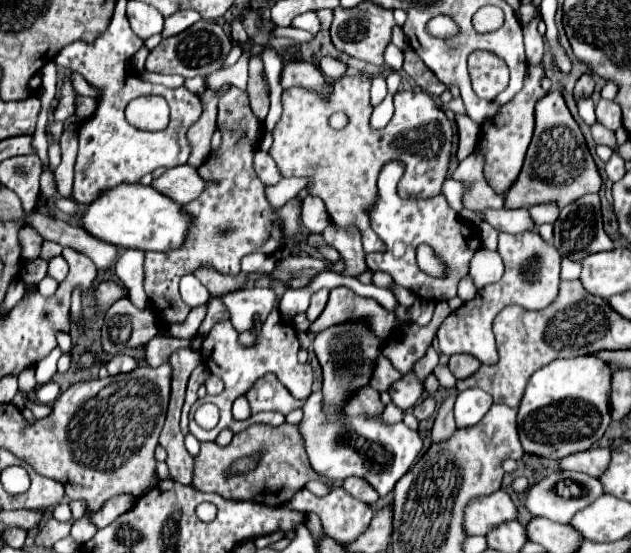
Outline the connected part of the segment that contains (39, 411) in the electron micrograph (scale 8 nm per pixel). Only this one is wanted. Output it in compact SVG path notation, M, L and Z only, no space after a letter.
M24 395L24 398L26 400L26 405L29 409L31 409L31 411L33 412L34 416L36 417L36 419L42 419L44 417L47 417L48 415L50 415L51 411L52 411L52 407L51 406L47 406L47 405L43 405L43 404L39 404L39 406L32 400L30 400L28 398L28 396Z

